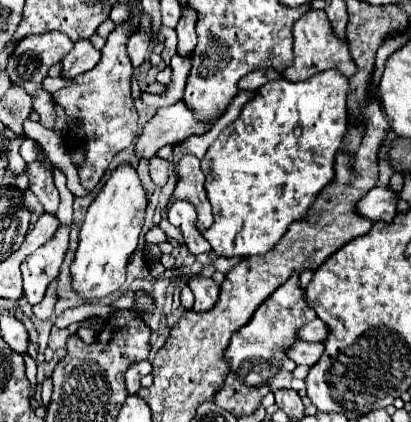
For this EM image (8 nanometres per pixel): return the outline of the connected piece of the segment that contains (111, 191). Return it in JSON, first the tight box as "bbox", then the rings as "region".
{"bbox":[69,168,145,300],"region":[[[117,168],[89,206],[79,232],[79,248],[75,252],[75,260],[69,266],[71,284],[77,296],[81,296],[83,300],[99,300],[121,288],[121,284],[125,282],[127,262],[137,248],[145,208],[145,190],[135,168]]]}

